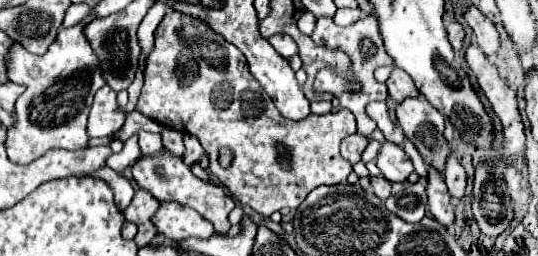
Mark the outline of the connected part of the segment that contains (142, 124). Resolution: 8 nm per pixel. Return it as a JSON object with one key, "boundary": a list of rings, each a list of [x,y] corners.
{"boundary":[[[137,110],[127,114],[126,121],[123,127],[114,134],[113,138],[125,142],[134,133],[144,130],[147,132],[161,133],[164,129],[163,125],[160,125],[157,121],[150,119],[142,115]]]}

